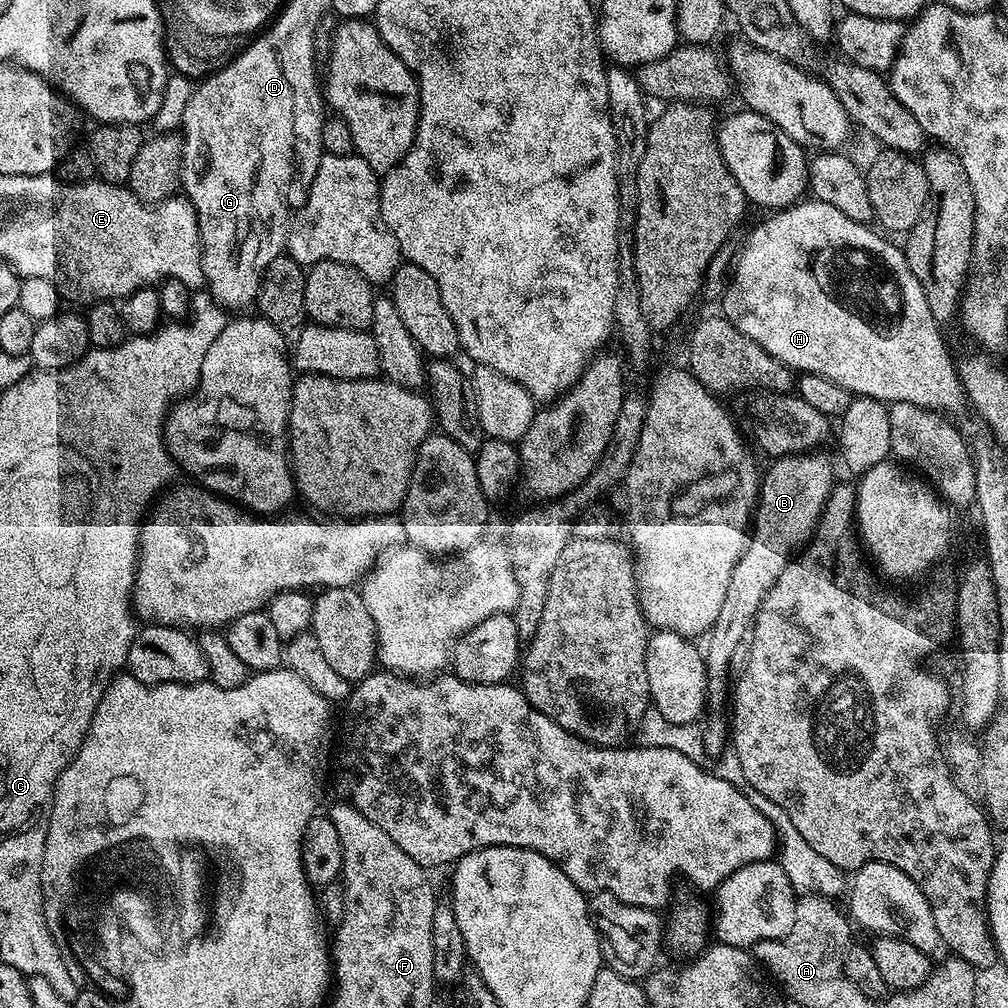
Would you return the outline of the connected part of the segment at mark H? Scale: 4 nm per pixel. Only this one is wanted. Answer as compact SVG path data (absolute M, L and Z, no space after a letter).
M815 198L805 199L787 208L782 208L771 213L772 216L765 224L760 224L748 236L748 241L741 246L740 252L735 253L734 263L730 268L730 275L722 288L724 296L724 319L732 323L746 338L758 342L762 350L766 350L780 360L787 368L803 374L822 374L822 378L830 378L830 382L838 382L838 386L846 386L846 390L853 397L868 396L872 400L882 400L889 405L898 402L916 404L925 410L941 410L940 408L952 408L959 400L962 400L962 385L960 376L956 372L956 364L950 353L944 349L944 340L940 337L938 318L930 310L930 302L926 302L926 294L914 278L910 266L906 262L903 251L896 248L875 227L854 222L854 218L846 218L842 210L834 210L834 206L826 206L826 202Z

